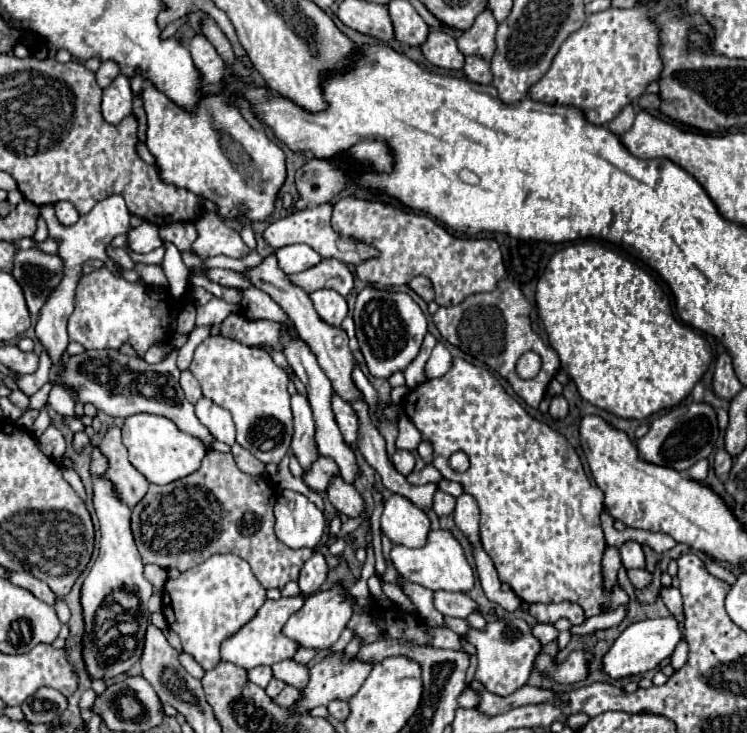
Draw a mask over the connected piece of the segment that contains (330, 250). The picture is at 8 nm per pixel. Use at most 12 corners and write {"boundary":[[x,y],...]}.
{"boundary":[[331,205],[301,209],[271,223],[263,237],[273,249],[293,243],[321,257],[359,265],[373,245],[331,227]]}

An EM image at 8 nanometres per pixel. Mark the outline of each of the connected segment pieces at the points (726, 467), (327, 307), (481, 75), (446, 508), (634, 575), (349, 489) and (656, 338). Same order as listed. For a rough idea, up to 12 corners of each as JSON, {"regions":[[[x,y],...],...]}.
{"regions":[[[717,451],[713,469],[719,479],[731,471],[731,455]],[[333,289],[309,297],[319,317],[341,325],[347,301]],[[465,57],[463,73],[469,81],[489,85],[489,63]],[[438,489],[433,509],[439,517],[455,511],[453,495]],[[629,569],[631,583],[639,589],[651,583],[651,573],[645,569]],[[335,477],[327,489],[333,507],[359,517],[365,501],[357,489]],[[598,242],[535,306],[583,399],[677,407],[711,363],[665,291]]]}

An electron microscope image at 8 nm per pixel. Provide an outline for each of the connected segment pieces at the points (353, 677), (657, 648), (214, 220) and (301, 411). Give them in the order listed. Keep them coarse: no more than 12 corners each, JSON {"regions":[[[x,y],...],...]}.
{"regions":[[[327,655],[309,671],[305,713],[333,699],[351,699],[371,663]],[[673,615],[629,625],[603,657],[613,679],[671,657],[681,629]],[[207,211],[195,227],[191,253],[241,259],[249,253],[239,231]],[[299,393],[291,397],[295,435],[291,451],[301,469],[319,459],[313,413]]]}

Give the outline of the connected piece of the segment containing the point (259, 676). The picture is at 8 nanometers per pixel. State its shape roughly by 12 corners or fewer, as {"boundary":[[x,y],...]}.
{"boundary":[[269,667],[247,671],[249,683],[265,689],[271,677]]}

